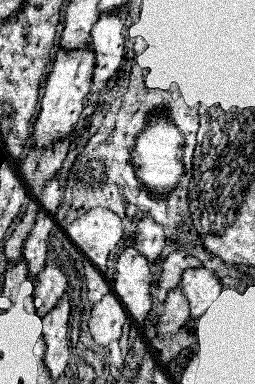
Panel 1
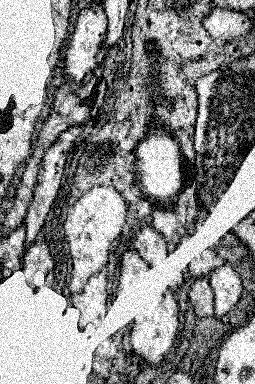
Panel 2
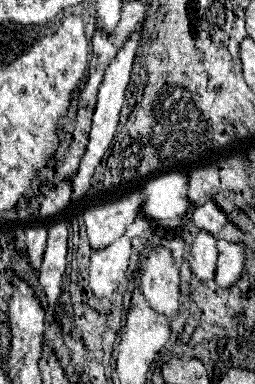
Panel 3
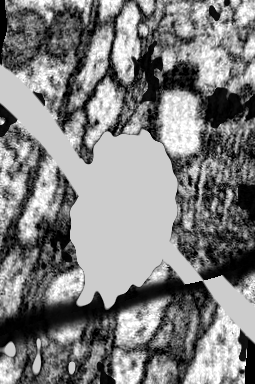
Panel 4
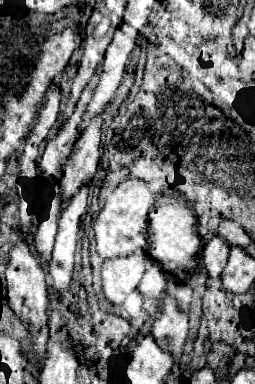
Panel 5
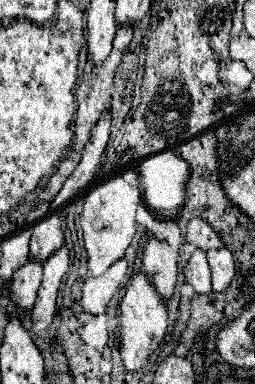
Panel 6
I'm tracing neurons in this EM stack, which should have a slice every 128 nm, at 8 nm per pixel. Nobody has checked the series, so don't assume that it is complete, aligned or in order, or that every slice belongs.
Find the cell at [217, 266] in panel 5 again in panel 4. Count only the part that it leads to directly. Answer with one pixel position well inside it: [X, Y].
[142, 314]

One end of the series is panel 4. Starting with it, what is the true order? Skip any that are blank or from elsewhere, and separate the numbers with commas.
4, 1, 2, 6, 3, 5

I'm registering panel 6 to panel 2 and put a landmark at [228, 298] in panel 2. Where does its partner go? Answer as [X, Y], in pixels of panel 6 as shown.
[217, 281]

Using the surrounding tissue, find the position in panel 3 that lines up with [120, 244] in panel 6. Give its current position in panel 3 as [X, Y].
[116, 232]

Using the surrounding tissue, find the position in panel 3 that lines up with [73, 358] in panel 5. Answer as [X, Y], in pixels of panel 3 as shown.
[69, 347]

